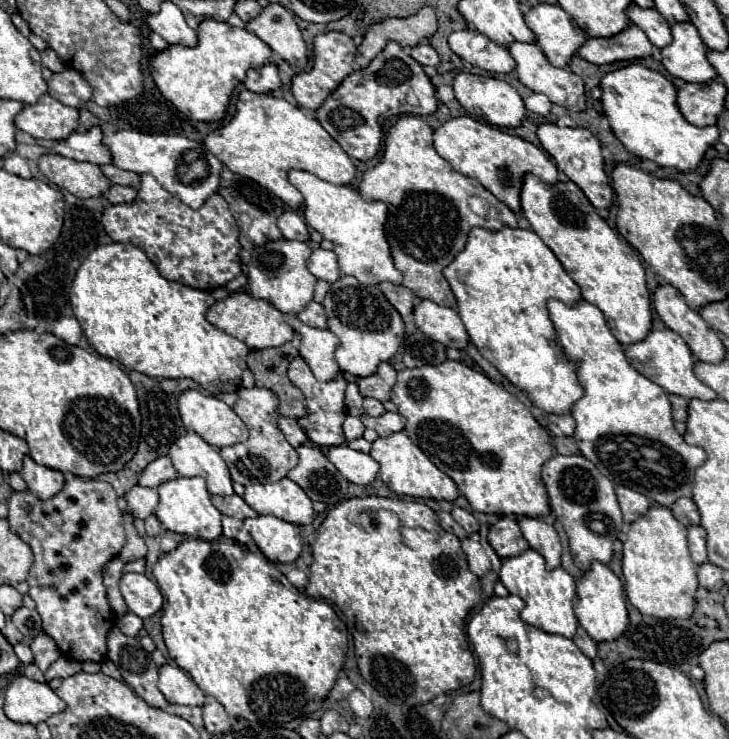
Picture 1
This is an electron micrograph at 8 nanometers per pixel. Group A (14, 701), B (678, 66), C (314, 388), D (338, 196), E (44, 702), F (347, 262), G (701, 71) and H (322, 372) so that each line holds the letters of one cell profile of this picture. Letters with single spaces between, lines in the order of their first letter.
A E
B G
C
D F
H

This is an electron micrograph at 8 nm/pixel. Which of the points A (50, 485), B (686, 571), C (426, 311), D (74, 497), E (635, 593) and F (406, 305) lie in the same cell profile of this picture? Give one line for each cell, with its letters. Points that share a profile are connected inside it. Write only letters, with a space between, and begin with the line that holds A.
A
B E
C
D
F

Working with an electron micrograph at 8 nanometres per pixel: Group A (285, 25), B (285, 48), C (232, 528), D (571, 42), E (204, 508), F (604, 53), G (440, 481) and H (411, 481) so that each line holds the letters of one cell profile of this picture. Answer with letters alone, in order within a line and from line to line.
A B
C
D
E
F
G H

